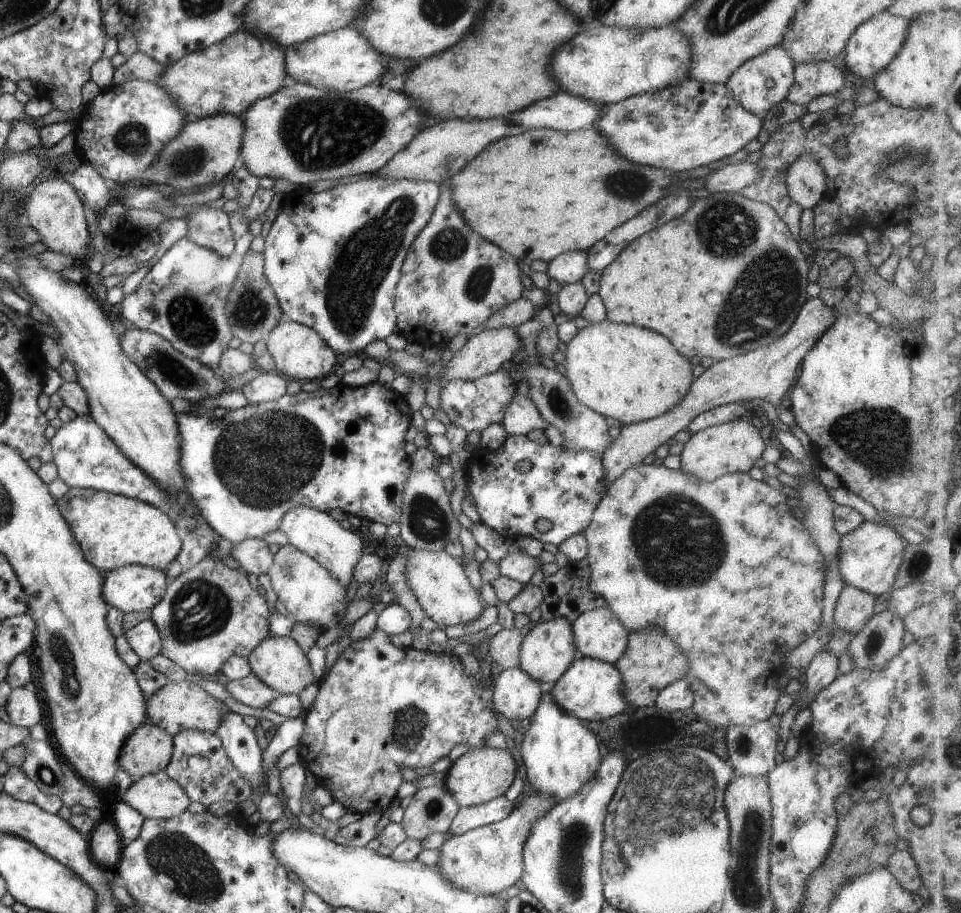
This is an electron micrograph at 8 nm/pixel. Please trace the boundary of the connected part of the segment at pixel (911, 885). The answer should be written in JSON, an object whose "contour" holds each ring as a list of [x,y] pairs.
{"contour":[[[910,850],[894,851],[886,867],[907,891],[922,891],[923,880]]]}

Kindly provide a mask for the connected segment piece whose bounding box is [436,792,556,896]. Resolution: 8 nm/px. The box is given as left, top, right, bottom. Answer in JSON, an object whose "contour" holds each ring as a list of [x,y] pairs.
{"contour":[[[540,795],[526,797],[505,819],[492,822],[481,827],[467,830],[466,832],[449,834],[448,838],[439,847],[439,860],[437,867],[443,879],[452,887],[474,893],[476,896],[504,894],[505,889],[518,882],[523,873],[523,844],[530,832],[533,822],[543,814],[546,814],[556,804],[554,799]]]}

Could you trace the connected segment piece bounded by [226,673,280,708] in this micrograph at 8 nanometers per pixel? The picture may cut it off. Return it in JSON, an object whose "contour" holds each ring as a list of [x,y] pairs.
{"contour":[[[254,673],[240,680],[234,679],[226,685],[232,696],[248,706],[266,708],[280,693],[266,686]]]}

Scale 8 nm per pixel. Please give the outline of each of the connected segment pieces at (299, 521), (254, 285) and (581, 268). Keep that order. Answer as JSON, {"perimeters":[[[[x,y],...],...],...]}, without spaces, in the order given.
{"perimeters":[[[[304,505],[289,510],[282,517],[278,529],[288,537],[290,545],[295,546],[302,552],[308,553],[308,556],[317,560],[347,590],[349,584],[354,579],[355,564],[363,555],[364,542],[359,532],[353,528],[344,529],[326,511],[319,511]]],[[[248,250],[242,261],[237,279],[233,282],[227,303],[226,316],[229,318],[233,336],[242,343],[256,344],[262,338],[266,339],[268,333],[285,319],[279,300],[270,286],[265,275],[265,258],[263,253]]],[[[586,251],[562,252],[548,263],[547,275],[562,286],[578,282],[589,270],[587,260]]]]}

